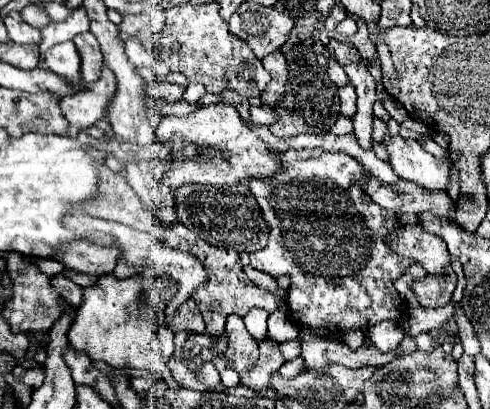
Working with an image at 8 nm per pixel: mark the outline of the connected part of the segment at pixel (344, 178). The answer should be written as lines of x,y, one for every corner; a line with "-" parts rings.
289,148
285,154
281,152
281,162
285,162
285,170
279,170
271,180
251,180
251,192
271,228
267,248
251,254
251,266
274,278
291,276
289,316
297,324
305,324
309,328
321,326
327,330
369,330
375,320
397,320
403,314
403,300
393,288
393,280
403,276
415,262
395,254
385,244
383,236
399,230
401,226
395,222
395,212
375,206
375,202
365,196
357,184
363,176
363,166
343,152
333,154
321,148

